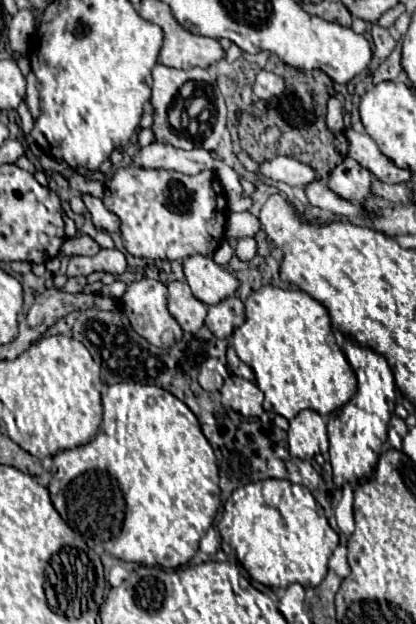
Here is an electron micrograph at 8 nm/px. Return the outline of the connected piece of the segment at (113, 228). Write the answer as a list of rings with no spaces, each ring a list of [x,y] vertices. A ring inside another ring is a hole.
[[[82,196],[84,202],[86,202],[86,208],[90,210],[92,214],[92,220],[94,220],[94,226],[96,228],[102,228],[106,232],[120,232],[120,220],[116,214],[112,214],[100,198],[94,198],[94,196]]]

